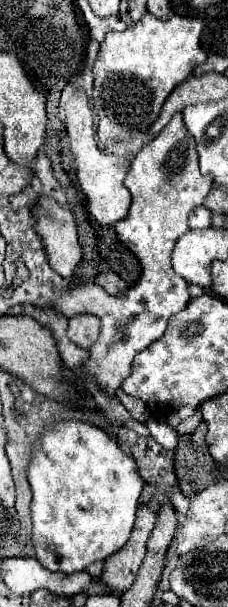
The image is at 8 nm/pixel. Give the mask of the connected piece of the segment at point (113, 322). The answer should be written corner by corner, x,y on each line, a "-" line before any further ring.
174,114
164,130
134,156
124,186
132,194
132,206
128,216
116,222
114,228
118,240
130,248
142,266
138,282
118,296
108,294
94,282
82,284
80,288
64,290
52,304
66,318
76,314
94,314
100,318
100,336
90,346
90,360
84,362
80,374
92,376
110,396
130,376
134,356
158,340
164,334
170,316
184,310
190,302
188,282
172,270
170,256
176,240
188,232
188,214
202,206
212,188
212,180
198,170
196,144
184,128
182,114

